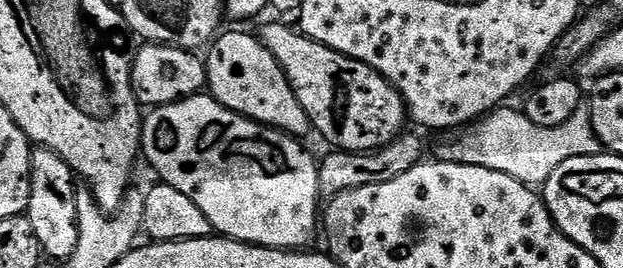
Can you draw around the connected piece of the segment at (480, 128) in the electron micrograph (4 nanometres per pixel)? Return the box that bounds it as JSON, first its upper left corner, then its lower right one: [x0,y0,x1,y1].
[435,106,602,186]

